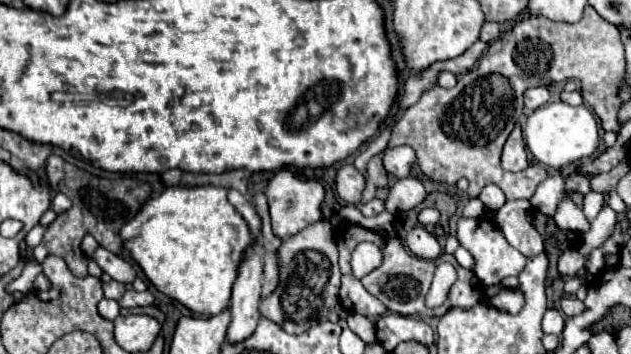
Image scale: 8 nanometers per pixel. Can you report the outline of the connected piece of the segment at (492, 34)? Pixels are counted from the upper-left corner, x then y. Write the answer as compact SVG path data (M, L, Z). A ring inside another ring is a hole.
M484 22L482 32L480 32L480 40L484 42L494 42L500 36L500 28L496 22Z

